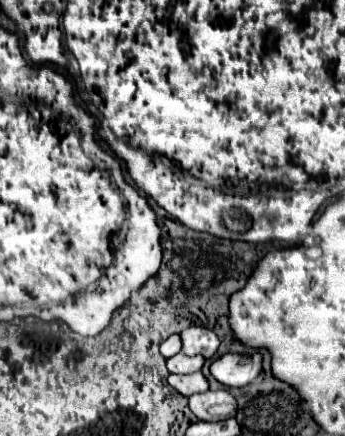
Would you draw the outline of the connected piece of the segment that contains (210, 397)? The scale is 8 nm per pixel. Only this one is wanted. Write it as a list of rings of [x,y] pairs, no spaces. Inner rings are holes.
[[[208,390],[204,394],[194,394],[188,398],[190,410],[200,420],[226,420],[236,416],[236,398],[228,390]]]

